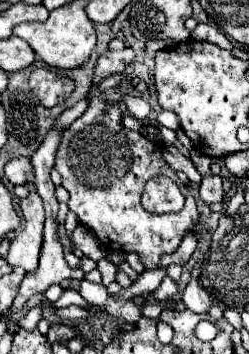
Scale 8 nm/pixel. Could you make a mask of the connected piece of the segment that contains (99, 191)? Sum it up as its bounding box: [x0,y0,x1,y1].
[55,95,199,269]

